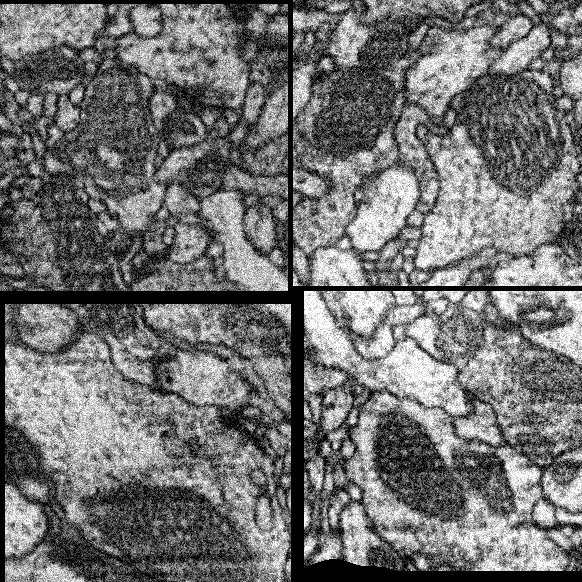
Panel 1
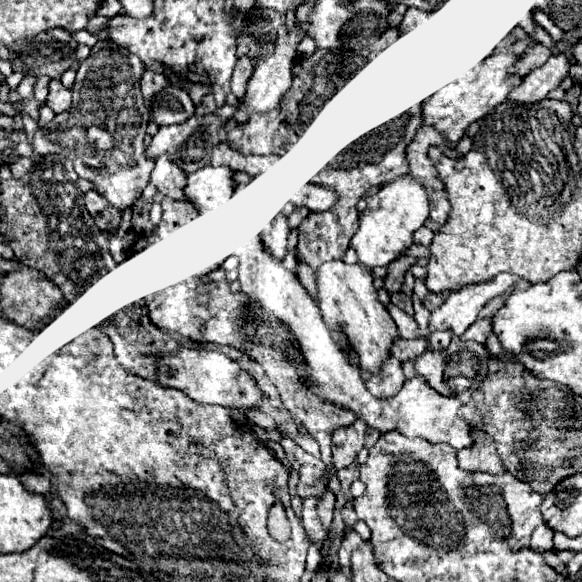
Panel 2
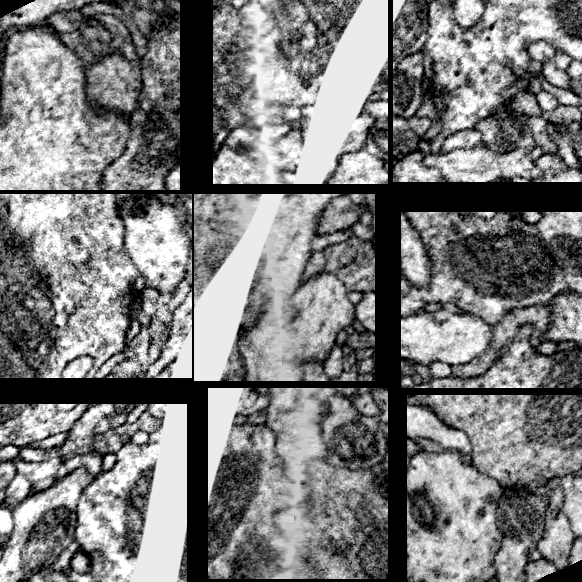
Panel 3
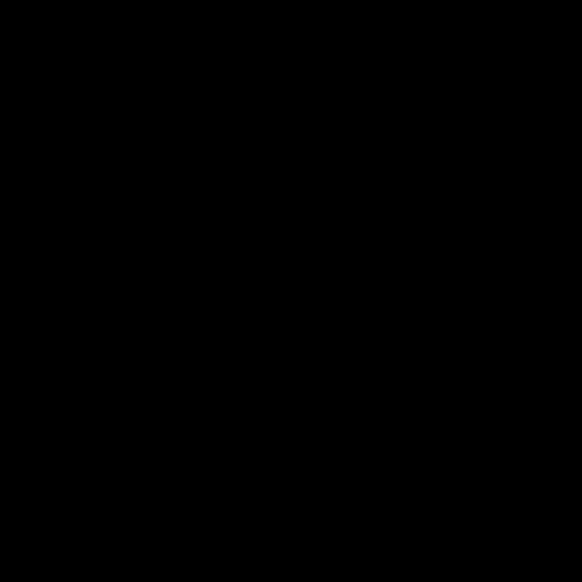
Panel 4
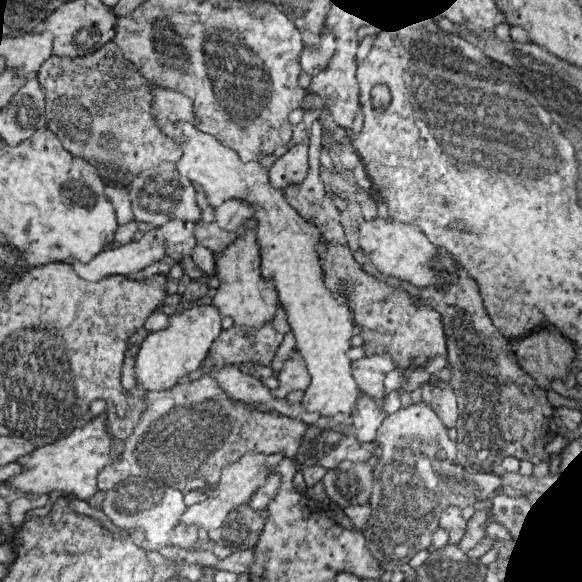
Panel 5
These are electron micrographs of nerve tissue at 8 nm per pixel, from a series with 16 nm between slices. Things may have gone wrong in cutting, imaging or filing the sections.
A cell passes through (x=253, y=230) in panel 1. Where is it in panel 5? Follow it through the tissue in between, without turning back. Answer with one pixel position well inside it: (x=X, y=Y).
(x=293, y=375)

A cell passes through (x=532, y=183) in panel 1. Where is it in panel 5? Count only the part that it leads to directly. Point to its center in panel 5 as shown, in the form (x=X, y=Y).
(x=56, y=341)

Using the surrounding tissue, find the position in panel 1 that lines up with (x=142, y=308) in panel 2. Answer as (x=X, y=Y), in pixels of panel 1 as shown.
(x=136, y=308)

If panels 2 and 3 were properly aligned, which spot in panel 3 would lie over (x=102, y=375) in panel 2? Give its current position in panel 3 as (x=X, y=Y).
(x=81, y=164)

